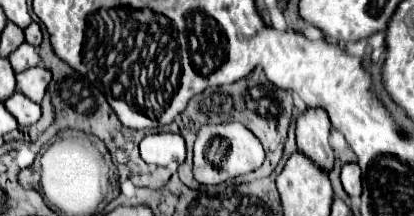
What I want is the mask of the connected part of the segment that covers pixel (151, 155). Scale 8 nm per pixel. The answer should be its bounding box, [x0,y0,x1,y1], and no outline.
[139,133,185,167]

